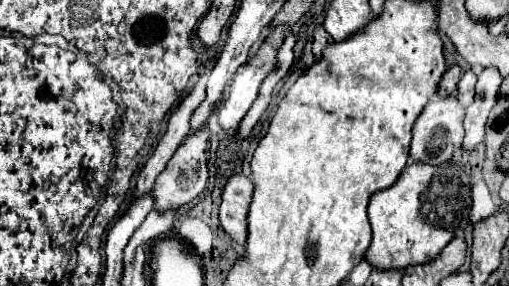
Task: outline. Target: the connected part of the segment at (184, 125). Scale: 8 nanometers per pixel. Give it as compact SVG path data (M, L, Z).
M217 58L207 62L207 72L197 80L197 84L193 86L193 90L181 100L181 104L171 112L169 122L167 122L167 132L163 134L163 138L159 140L153 156L147 160L147 164L141 168L139 176L137 176L137 190L135 196L151 192L155 178L165 170L167 162L171 160L171 156L175 154L175 150L179 148L179 144L189 136L191 130L191 116L197 110L197 106L201 106L201 102L205 100L205 82L209 76L209 70L213 68L213 62Z

